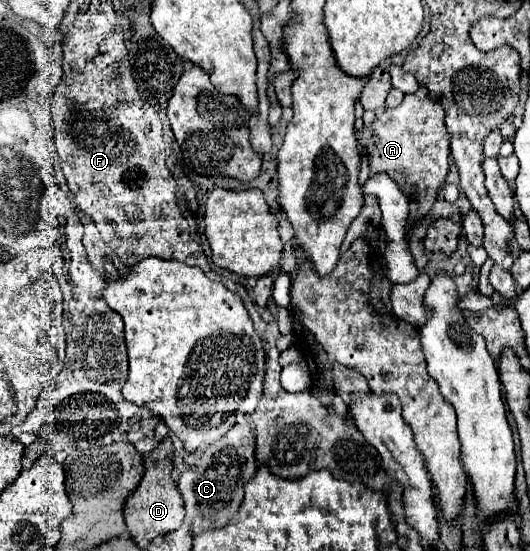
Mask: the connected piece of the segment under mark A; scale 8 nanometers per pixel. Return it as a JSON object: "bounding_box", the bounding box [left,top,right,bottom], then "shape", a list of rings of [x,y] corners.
{"bounding_box":[357,87,449,219],"shape":[[[419,87],[415,93],[405,95],[403,103],[395,109],[379,113],[371,127],[363,127],[363,131],[357,133],[357,139],[359,145],[367,143],[369,147],[371,173],[389,173],[405,193],[409,193],[411,185],[417,185],[417,219],[425,217],[449,173],[449,131],[445,127],[445,111],[441,103],[429,99],[427,89]]]}

